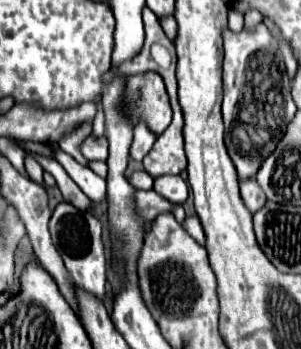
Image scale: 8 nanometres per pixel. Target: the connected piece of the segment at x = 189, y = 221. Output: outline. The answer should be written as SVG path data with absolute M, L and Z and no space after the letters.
M186 217L186 221L184 221L184 229L186 229L186 231L192 235L192 239L196 239L200 245L206 245L204 229L202 229L198 217Z

